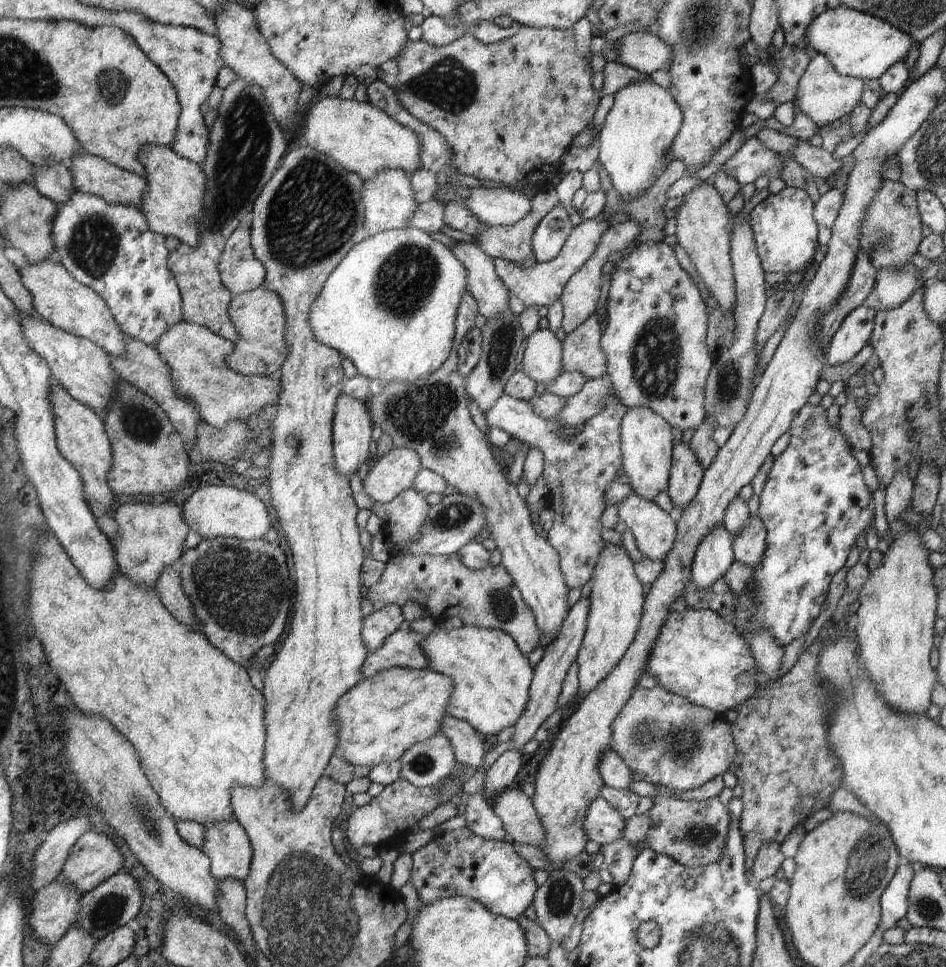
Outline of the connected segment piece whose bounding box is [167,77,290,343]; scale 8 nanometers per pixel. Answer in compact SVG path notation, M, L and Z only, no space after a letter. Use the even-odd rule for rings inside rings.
M236 77L223 88L217 116L209 130L207 153L200 165L209 178L205 184L198 242L194 248L180 243L169 254L167 265L181 294L183 320L206 327L231 343L239 337L227 311L233 294L222 284L218 261L226 241L238 228L242 218L253 209L264 185L272 178L273 172L289 150L287 139L260 87Z

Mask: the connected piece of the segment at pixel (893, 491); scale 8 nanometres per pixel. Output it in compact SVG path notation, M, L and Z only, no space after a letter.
M907 468L898 471L885 489L885 514L888 522L891 522L912 504L914 485Z

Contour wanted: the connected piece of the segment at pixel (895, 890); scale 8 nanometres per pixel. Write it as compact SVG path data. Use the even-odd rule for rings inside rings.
M902 860L898 865L895 875L883 890L881 896L881 917L879 926L889 929L896 922L904 918L908 908L908 891L913 879L912 865Z

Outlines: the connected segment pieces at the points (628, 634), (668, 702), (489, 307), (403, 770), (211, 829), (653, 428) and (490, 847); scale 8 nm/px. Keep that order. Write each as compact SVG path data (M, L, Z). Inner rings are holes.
M606 543L592 571L587 625L576 660L582 696L594 690L614 670L635 639L645 597L633 566L622 544Z
M656 685L651 689L644 689L638 687L631 695L630 698L624 703L621 711L614 718L611 724L612 744L611 748L614 752L618 753L618 756L624 761L624 764L631 770L631 775L634 781L644 780L648 784L658 785L660 787L666 787L670 791L686 792L686 790L692 790L706 784L708 780L712 780L714 777L723 775L728 772L728 767L733 761L736 754L736 745L733 741L732 731L729 725L729 721L724 719L723 716L715 713L713 710L701 707L700 705L692 704L689 700L686 700L680 695L674 694L672 691L667 691L662 687Z
M457 241L451 253L466 269L466 288L478 303L484 318L495 317L508 307L508 292L496 274L493 258L482 252L478 245Z
M440 732L410 746L399 758L400 777L415 787L434 787L458 763L449 740Z
M228 819L217 823L204 823L203 827L205 828L204 842L200 850L210 859L211 875L217 881L230 877L243 884L249 873L252 847L242 825L236 819Z
M648 406L628 409L621 422L620 440L622 468L634 494L653 501L660 493L667 492L674 437L666 420Z
M466 826L449 832L441 832L435 836L435 840L430 840L426 846L419 848L411 855L413 864L409 880L416 888L424 905L448 897L468 897L481 902L495 915L515 919L523 914L526 907L530 906L535 890L538 889L533 879L531 866L515 851L512 844L502 840L482 838Z

